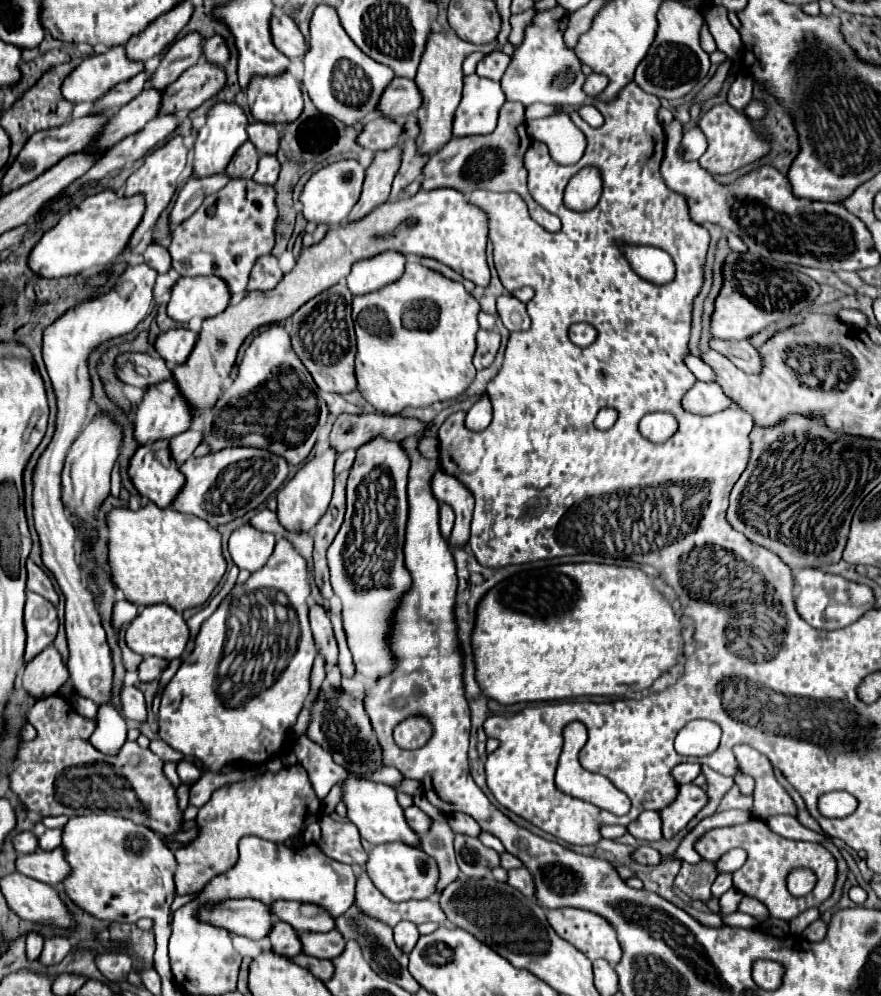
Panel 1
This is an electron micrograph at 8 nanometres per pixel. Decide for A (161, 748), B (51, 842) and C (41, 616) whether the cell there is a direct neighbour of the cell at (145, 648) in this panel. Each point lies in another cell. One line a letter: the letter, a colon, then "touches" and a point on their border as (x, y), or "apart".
A: apart
B: apart
C: apart

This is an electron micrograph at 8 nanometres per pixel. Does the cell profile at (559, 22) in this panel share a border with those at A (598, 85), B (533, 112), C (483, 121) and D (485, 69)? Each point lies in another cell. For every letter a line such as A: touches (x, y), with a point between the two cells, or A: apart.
A: touches (583, 88)
B: touches (543, 103)
C: touches (502, 91)
D: touches (505, 69)

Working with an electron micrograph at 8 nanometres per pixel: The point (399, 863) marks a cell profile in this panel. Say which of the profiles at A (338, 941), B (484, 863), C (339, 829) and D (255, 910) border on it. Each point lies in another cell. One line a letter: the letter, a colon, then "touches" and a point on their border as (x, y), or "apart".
A: apart
B: apart
C: touches (367, 860)
D: apart

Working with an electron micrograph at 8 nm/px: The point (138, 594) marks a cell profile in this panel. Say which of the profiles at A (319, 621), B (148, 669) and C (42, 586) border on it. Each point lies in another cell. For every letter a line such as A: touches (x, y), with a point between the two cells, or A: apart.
A: apart
B: apart
C: apart

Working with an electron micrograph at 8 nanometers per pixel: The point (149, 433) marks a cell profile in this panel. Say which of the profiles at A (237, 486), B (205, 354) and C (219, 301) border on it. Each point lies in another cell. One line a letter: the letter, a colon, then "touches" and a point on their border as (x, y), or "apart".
A: apart
B: touches (185, 398)
C: apart

